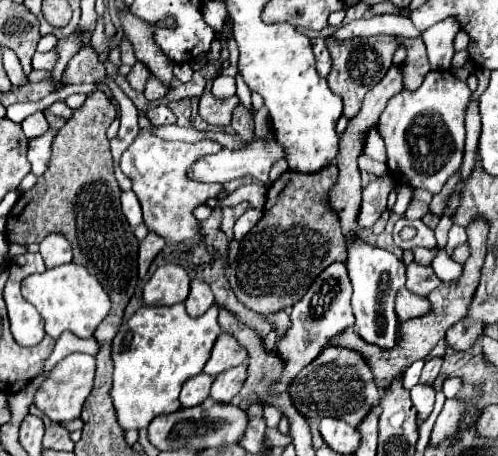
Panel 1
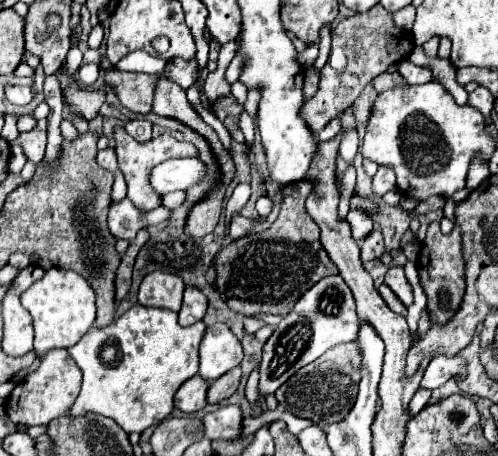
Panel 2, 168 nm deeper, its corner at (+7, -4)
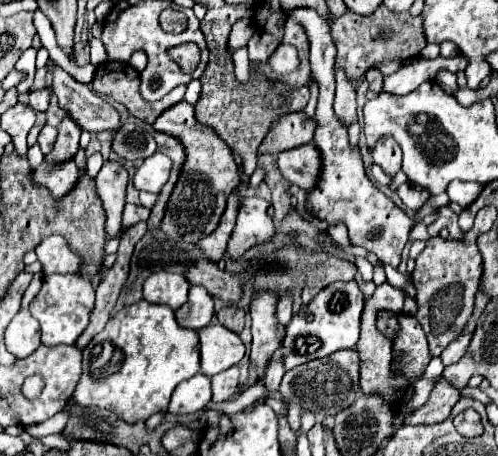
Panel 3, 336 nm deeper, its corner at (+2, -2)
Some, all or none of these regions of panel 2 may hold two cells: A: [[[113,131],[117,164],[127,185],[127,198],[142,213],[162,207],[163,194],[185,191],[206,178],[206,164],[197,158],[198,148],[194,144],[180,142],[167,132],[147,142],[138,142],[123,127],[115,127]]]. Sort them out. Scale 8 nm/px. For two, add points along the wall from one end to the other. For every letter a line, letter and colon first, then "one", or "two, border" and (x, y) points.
A: two, border (196, 157), (183, 156), (166, 159), (158, 163), (151, 170), (148, 182), (161, 195)

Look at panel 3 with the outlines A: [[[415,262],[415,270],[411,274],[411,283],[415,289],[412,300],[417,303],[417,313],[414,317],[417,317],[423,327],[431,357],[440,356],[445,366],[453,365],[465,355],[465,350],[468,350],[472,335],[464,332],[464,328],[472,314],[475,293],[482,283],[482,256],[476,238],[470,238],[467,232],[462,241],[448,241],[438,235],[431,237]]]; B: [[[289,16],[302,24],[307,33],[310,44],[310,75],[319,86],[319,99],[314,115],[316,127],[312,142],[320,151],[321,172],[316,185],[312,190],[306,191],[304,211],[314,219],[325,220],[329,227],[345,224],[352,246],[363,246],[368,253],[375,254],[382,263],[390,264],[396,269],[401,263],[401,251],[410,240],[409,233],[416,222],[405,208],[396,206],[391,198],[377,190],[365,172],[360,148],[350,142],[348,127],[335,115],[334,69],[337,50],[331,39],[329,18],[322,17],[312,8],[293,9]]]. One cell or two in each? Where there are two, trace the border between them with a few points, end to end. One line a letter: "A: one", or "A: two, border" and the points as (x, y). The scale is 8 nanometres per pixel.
A: two, border (463, 332), (461, 331), (440, 352), (440, 355)
B: one

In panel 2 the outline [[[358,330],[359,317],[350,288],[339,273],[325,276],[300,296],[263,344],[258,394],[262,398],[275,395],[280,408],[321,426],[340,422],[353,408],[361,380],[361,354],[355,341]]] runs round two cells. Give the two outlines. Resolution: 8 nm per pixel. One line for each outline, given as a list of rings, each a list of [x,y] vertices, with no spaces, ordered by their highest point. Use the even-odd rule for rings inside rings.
[[[339,273],[325,276],[300,296],[291,312],[283,316],[272,336],[263,344],[258,394],[262,398],[276,395],[278,388],[295,376],[300,368],[311,364],[338,344],[357,340],[358,330],[359,317],[350,288]]]
[[[356,341],[338,344],[303,366],[276,392],[279,407],[321,426],[340,422],[355,404],[361,380],[361,354]]]

